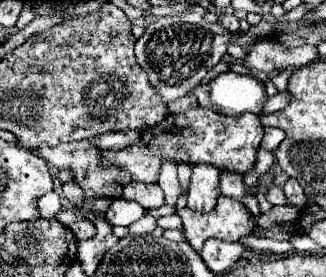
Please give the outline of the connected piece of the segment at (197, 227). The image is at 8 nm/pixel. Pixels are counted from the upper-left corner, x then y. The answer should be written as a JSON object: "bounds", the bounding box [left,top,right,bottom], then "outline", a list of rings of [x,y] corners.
{"bounds":[181,197,257,251],"outline":[[[219,197],[211,213],[199,213],[191,209],[181,211],[183,233],[187,243],[199,251],[209,237],[221,241],[239,241],[245,235],[251,235],[257,227],[255,215],[239,201],[229,197]]]}

